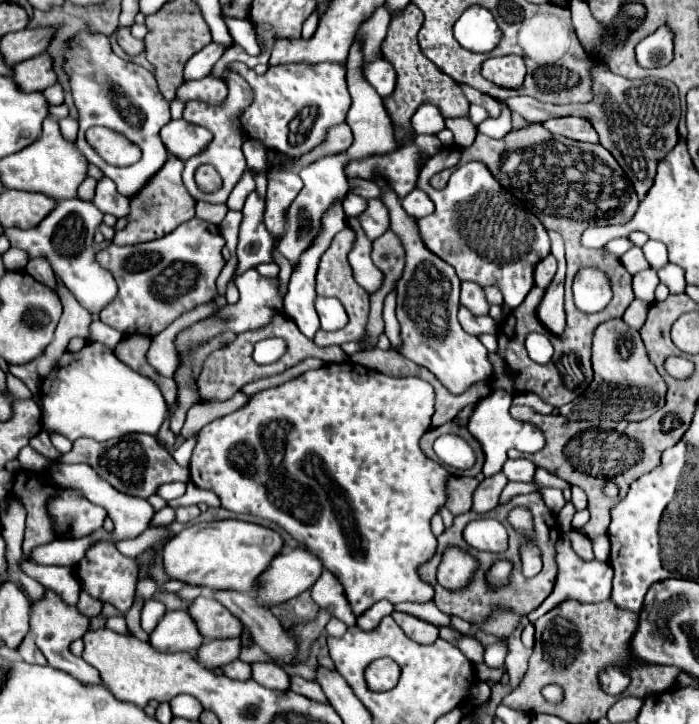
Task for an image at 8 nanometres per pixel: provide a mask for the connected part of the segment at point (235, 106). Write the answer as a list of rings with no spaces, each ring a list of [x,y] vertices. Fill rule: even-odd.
[[[231,70],[231,74],[229,74],[229,94],[227,94],[227,98],[225,98],[221,104],[215,104],[215,106],[213,106],[213,104],[205,104],[205,102],[201,102],[201,100],[191,100],[191,102],[187,102],[187,108],[185,108],[185,112],[183,112],[183,118],[185,118],[187,122],[191,122],[191,124],[203,126],[203,128],[207,128],[207,130],[213,132],[213,142],[207,146],[207,150],[201,152],[199,156],[195,156],[195,158],[191,158],[191,160],[185,162],[183,184],[187,186],[189,194],[191,194],[195,200],[203,200],[203,202],[211,202],[211,204],[225,204],[227,198],[229,198],[229,194],[231,194],[231,190],[233,190],[235,184],[241,180],[241,176],[243,176],[243,172],[245,172],[245,168],[247,168],[247,166],[245,166],[243,152],[241,152],[241,146],[243,146],[243,142],[247,140],[247,136],[245,136],[243,128],[241,128],[239,116],[243,114],[243,110],[245,110],[251,102],[253,102],[253,90],[249,88],[247,80],[241,78],[235,70]],[[201,164],[211,164],[211,166],[221,174],[221,178],[223,178],[223,188],[221,188],[221,190],[217,190],[217,192],[213,192],[213,194],[205,194],[205,192],[201,192],[201,190],[197,188],[193,174],[195,174],[195,170],[197,170]]]

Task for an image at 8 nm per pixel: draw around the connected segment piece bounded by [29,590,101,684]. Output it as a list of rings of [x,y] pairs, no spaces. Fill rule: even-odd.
[[[45,590],[45,600],[37,600],[31,604],[31,620],[29,620],[31,632],[35,636],[35,644],[39,646],[39,650],[45,654],[47,662],[53,668],[65,670],[71,676],[75,676],[81,682],[89,682],[89,684],[101,684],[99,672],[89,666],[83,658],[77,658],[71,654],[69,644],[77,638],[81,638],[89,628],[91,628],[91,620],[87,616],[81,616],[81,612],[77,612],[77,606],[71,604],[63,604],[61,596],[57,596],[55,592],[47,592]]]

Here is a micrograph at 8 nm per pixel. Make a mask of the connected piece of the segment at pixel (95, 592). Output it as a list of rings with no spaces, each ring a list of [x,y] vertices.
[[[111,540],[93,542],[87,548],[85,556],[77,562],[75,576],[77,576],[83,592],[87,592],[89,596],[93,596],[101,602],[113,604],[121,614],[129,612],[129,608],[135,602],[135,586],[137,586],[137,578],[139,578],[139,564],[137,564],[135,558],[123,556],[115,548],[115,542],[111,542]]]

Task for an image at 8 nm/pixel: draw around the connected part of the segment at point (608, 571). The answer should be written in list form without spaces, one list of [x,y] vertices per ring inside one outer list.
[[[561,532],[559,536],[559,542],[557,542],[557,548],[555,548],[555,560],[557,560],[557,580],[555,580],[555,586],[553,586],[553,592],[543,600],[543,604],[533,610],[527,618],[529,622],[535,622],[537,618],[541,618],[545,612],[549,612],[551,608],[555,608],[557,604],[561,604],[563,600],[577,600],[581,603],[599,603],[610,598],[612,590],[612,579],[614,571],[609,562],[601,562],[599,560],[591,560],[591,562],[585,562],[581,560],[571,544],[569,544],[569,536],[565,532]]]

